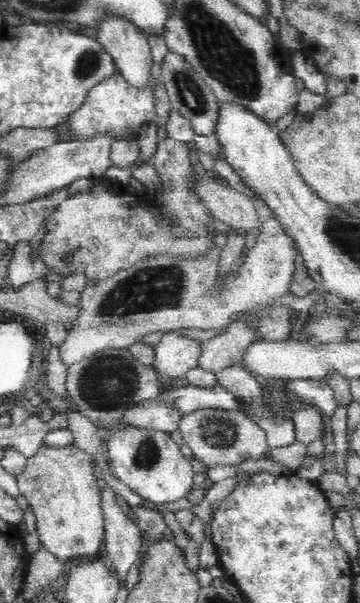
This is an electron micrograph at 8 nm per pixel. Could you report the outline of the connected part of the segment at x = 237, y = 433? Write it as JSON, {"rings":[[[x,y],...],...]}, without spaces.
{"rings":[[[204,408],[182,416],[178,425],[182,440],[192,450],[193,457],[206,468],[238,466],[246,461],[262,461],[270,457],[264,429],[249,420],[242,411]]]}

